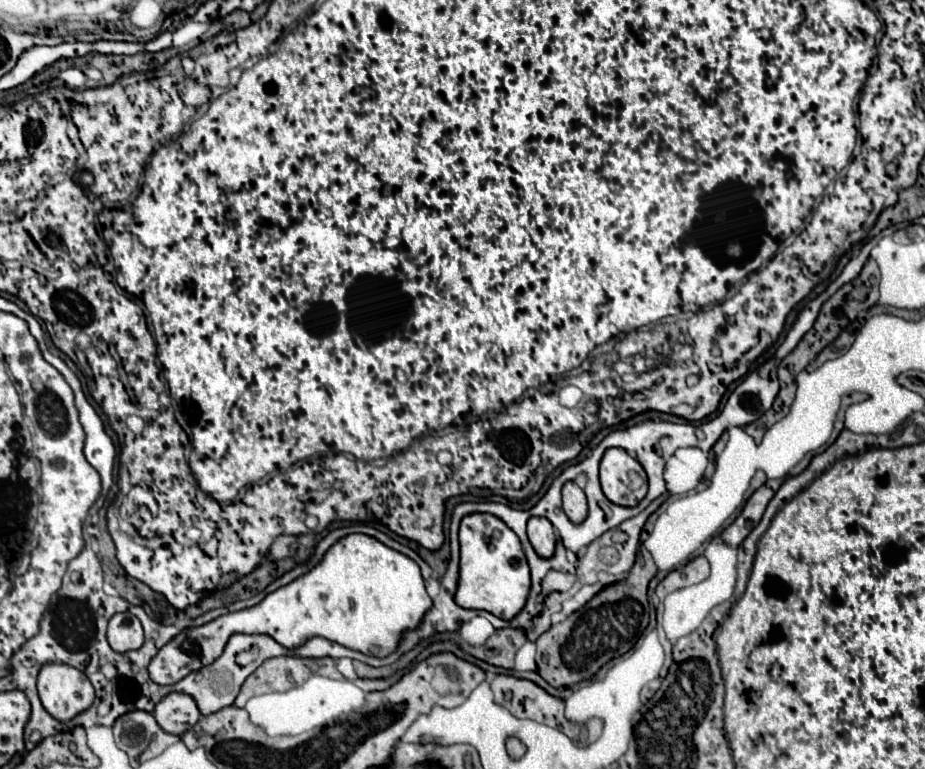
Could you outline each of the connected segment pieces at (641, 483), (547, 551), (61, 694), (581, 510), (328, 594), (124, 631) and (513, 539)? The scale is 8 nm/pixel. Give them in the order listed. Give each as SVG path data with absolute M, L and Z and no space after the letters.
M620 447L606 449L600 461L600 483L604 495L612 503L624 507L638 505L648 491L642 465Z
M532 517L528 521L528 539L534 545L538 555L552 555L556 545L556 533L552 523L546 517Z
M46 663L38 673L44 709L58 721L70 721L94 701L94 687L84 671L66 663Z
M574 481L564 483L564 487L562 487L562 503L564 503L564 513L570 517L570 521L574 521L574 523L584 521L586 511L588 511L586 495Z
M350 533L336 541L314 569L300 575L292 583L268 593L258 605L220 615L210 623L184 629L182 633L178 633L152 657L148 673L150 679L158 685L172 685L186 677L190 671L198 671L200 667L210 665L214 659L218 659L222 655L222 649L226 647L226 641L234 633L266 633L272 635L284 647L298 647L300 643L304 643L304 639L320 635L348 649L356 649L374 657L384 657L396 649L396 643L400 643L400 631L416 627L416 623L420 623L428 607L432 607L432 599L426 593L424 579L420 575L420 567L416 565L416 561L412 561L400 551L386 547L384 543L370 535Z
M128 611L112 615L108 623L108 643L118 653L142 647L144 631L138 617L134 617Z
M470 513L460 521L460 575L454 601L464 609L490 611L510 621L516 617L530 591L530 569L518 535L490 513Z

